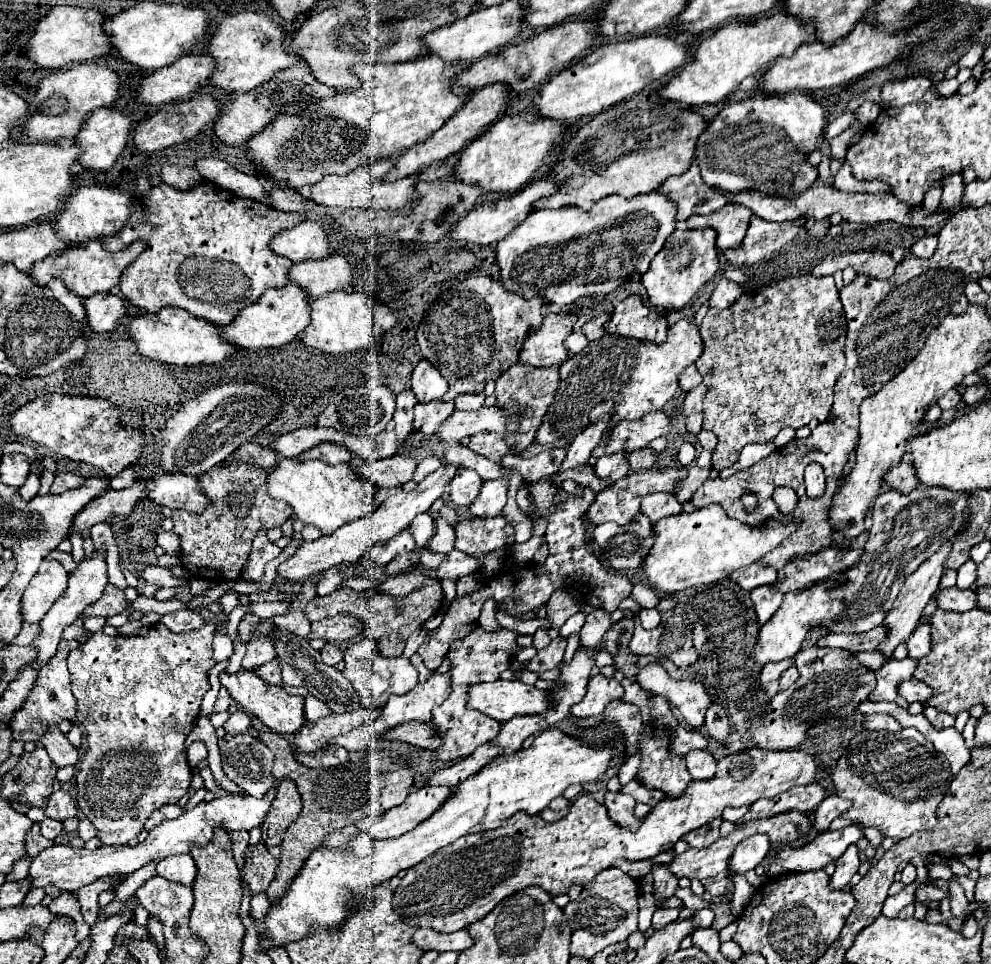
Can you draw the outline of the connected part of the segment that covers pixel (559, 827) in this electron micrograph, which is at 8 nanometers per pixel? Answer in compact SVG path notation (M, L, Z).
M752 748L718 760L718 772L712 780L692 780L684 796L658 802L642 820L638 832L614 824L608 818L606 806L586 796L576 798L570 814L558 822L514 814L502 828L458 838L408 870L394 890L394 910L408 926L450 934L478 922L516 890L540 886L550 896L564 894L572 884L588 884L600 870L610 868L620 858L636 862L658 856L662 846L674 844L690 830L722 816L724 808L752 806L756 800L774 798L792 786L812 784L814 776L816 762L806 752Z

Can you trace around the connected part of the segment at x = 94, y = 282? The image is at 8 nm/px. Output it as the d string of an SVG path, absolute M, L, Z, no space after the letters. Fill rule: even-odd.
M98 240L82 242L82 244L70 246L68 250L62 250L60 254L52 254L52 256L36 262L36 266L32 266L32 270L30 270L30 278L38 286L44 286L50 278L58 278L72 294L76 294L80 298L88 298L98 292L110 292L114 286L118 286L120 274L124 272L126 266L130 266L138 258L138 254L142 250L144 250L144 242L132 242L130 246L126 246L120 252L104 250Z

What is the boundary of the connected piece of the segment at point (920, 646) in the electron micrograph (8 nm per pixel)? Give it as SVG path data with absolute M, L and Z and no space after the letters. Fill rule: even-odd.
M928 624L918 626L912 632L912 636L908 638L906 646L908 646L908 656L910 658L914 658L914 660L924 658L930 652L930 646L932 646L932 642L930 642L930 626Z

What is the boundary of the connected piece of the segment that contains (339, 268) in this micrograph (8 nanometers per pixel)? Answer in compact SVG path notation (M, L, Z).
M328 256L322 260L298 262L290 270L290 282L298 284L310 298L320 298L328 292L350 292L354 268L344 256Z

